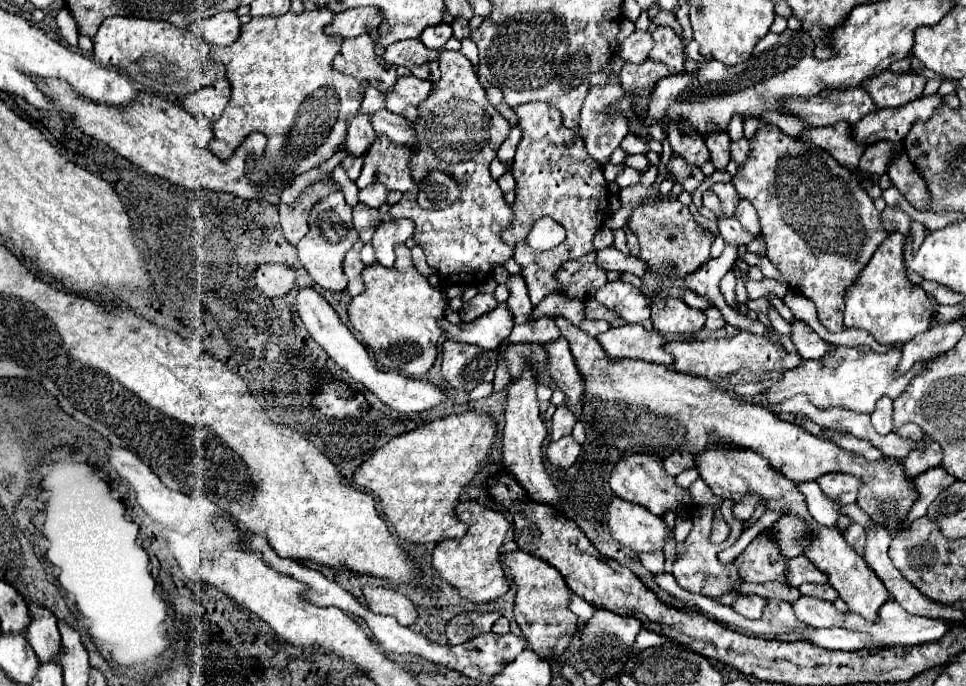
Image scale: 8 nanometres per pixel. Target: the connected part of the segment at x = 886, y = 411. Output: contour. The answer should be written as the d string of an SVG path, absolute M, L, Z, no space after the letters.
M880 398L876 404L876 410L872 412L872 426L876 428L878 434L888 434L892 432L892 400L890 398Z

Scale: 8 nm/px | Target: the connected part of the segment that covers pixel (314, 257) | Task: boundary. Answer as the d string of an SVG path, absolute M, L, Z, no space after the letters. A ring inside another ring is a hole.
M334 192L332 196L320 200L320 204L316 204L312 208L308 222L310 222L308 234L296 244L298 260L318 286L322 286L326 290L342 292L346 288L342 260L344 260L346 252L352 250L354 242L358 240L358 232L352 226L352 208L346 204L342 192Z

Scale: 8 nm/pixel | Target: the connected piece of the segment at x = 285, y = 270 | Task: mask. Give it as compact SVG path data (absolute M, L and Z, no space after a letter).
M262 264L254 274L256 286L268 296L286 296L296 288L296 272L286 264Z

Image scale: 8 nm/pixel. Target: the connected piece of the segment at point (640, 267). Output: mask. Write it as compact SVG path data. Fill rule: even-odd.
M604 248L596 252L596 264L602 270L618 270L618 272L632 272L636 276L640 276L644 272L644 264L640 264L640 260L622 254L616 248Z

